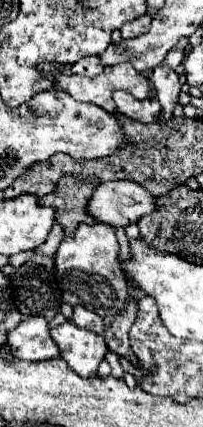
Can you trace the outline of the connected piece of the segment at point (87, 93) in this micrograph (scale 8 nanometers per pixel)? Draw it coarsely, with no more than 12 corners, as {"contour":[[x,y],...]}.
{"contour":[[128,63],[98,77],[52,77],[76,101],[116,112],[112,93],[150,97],[150,81]]}

